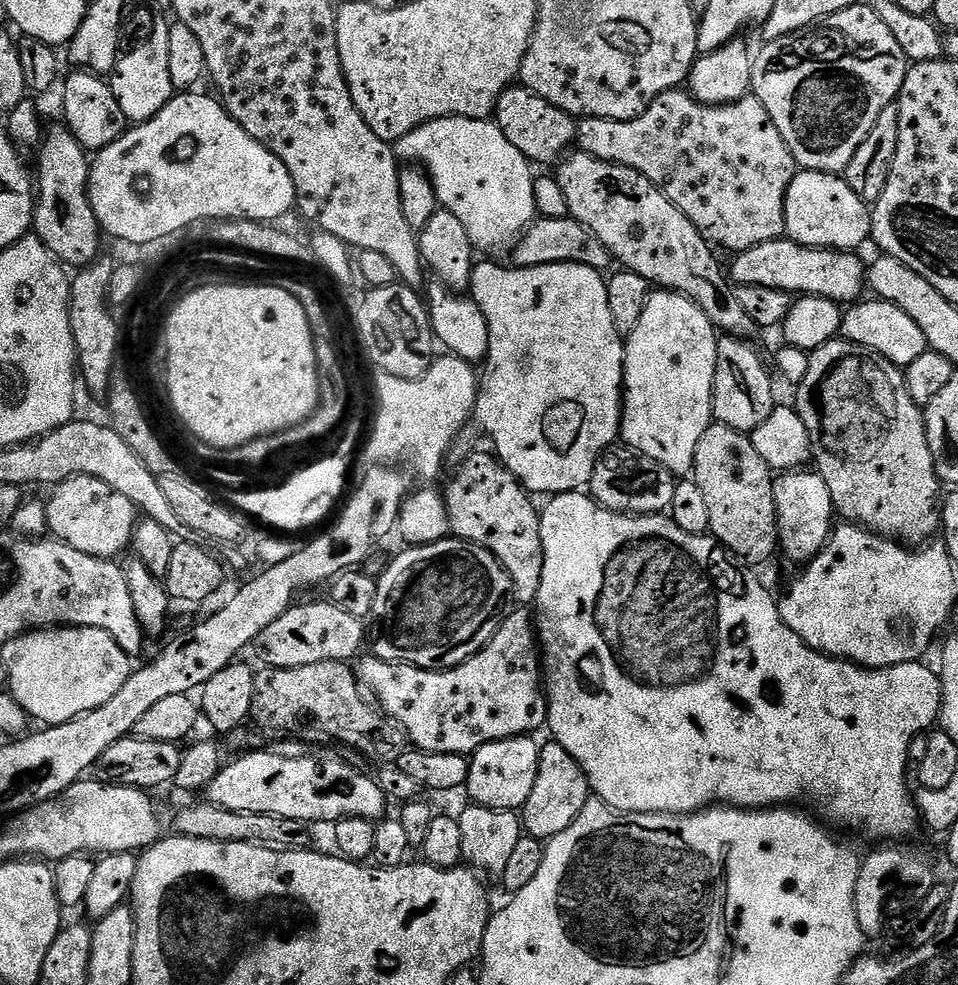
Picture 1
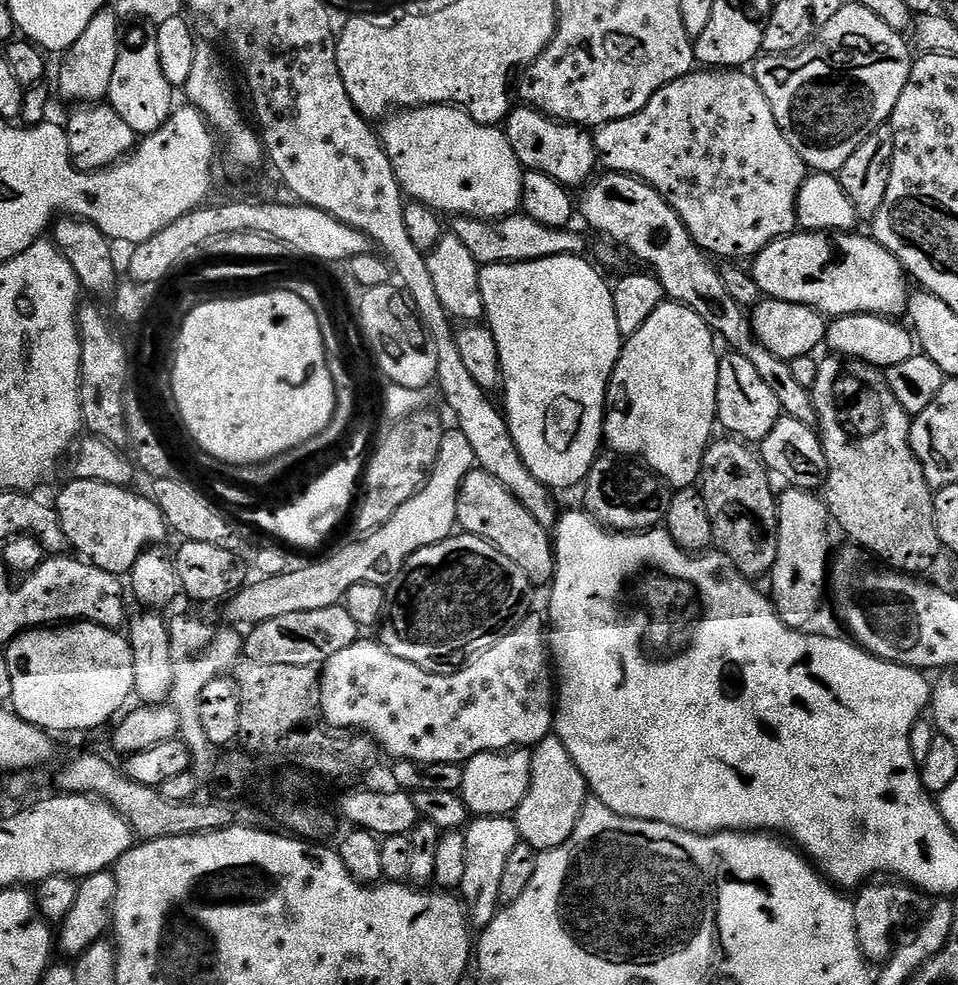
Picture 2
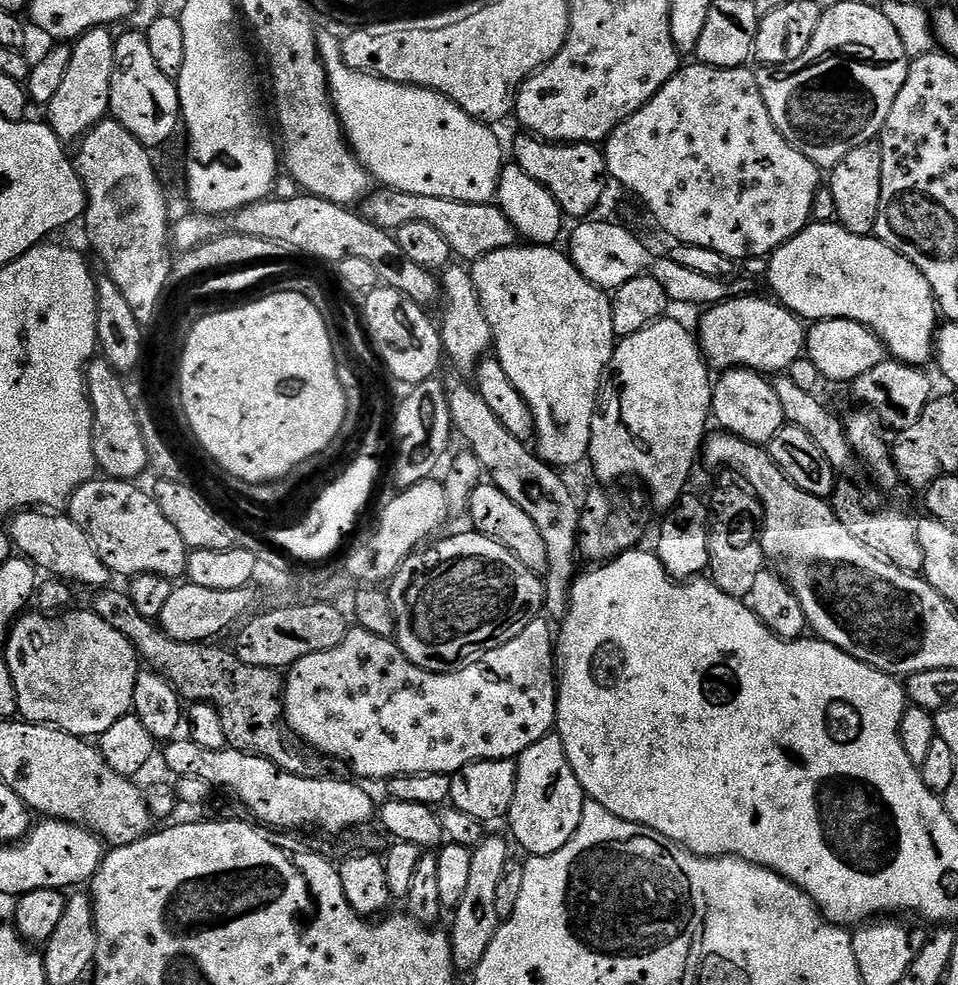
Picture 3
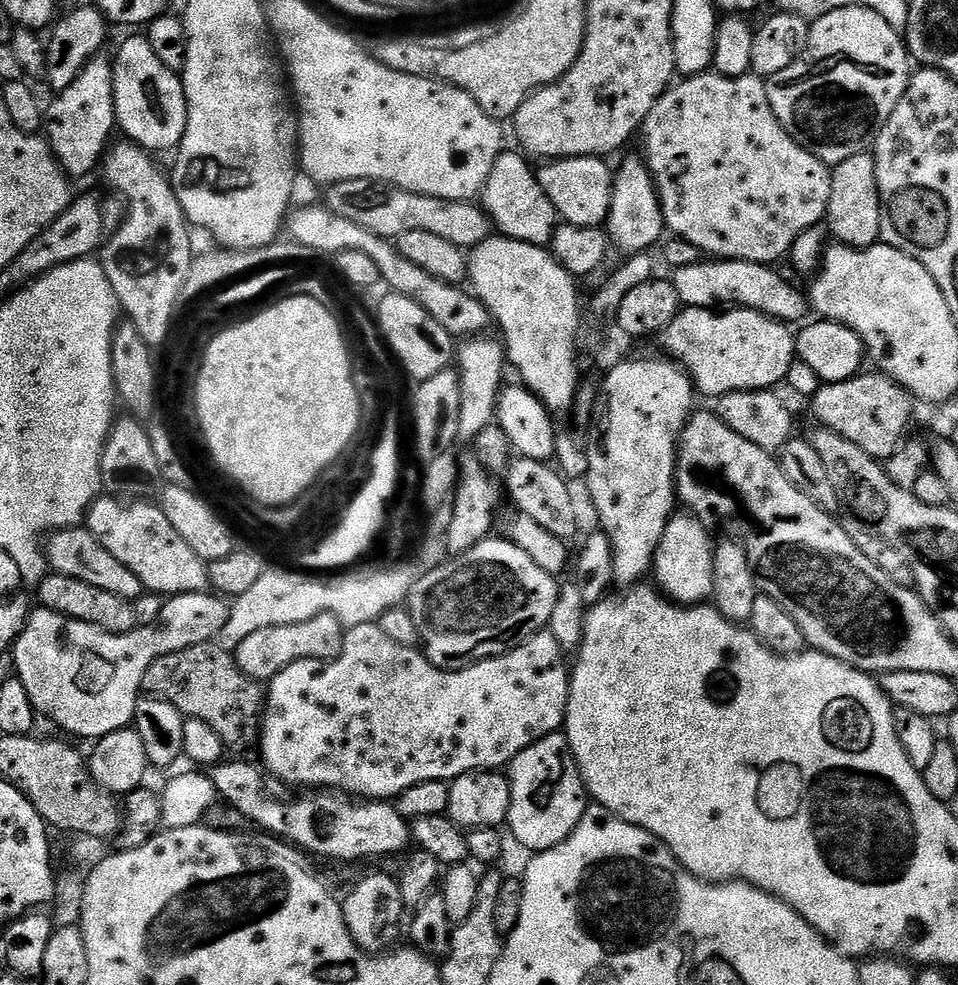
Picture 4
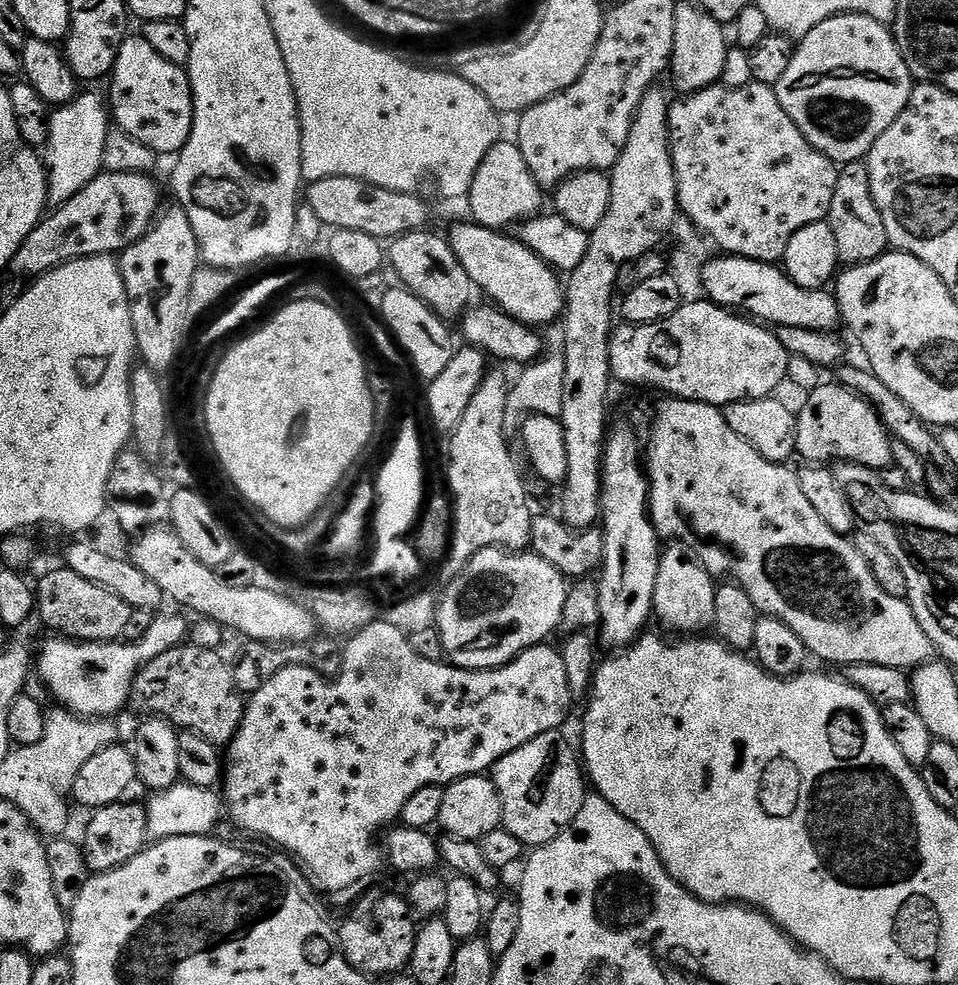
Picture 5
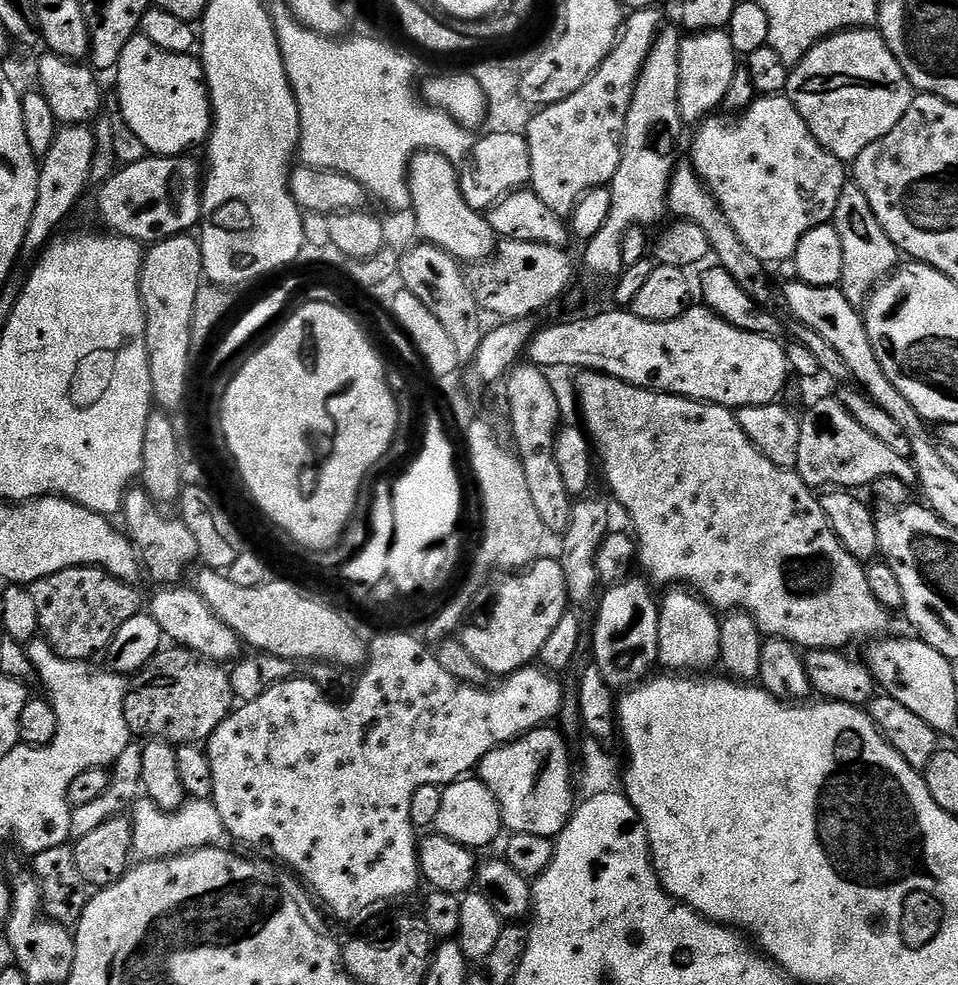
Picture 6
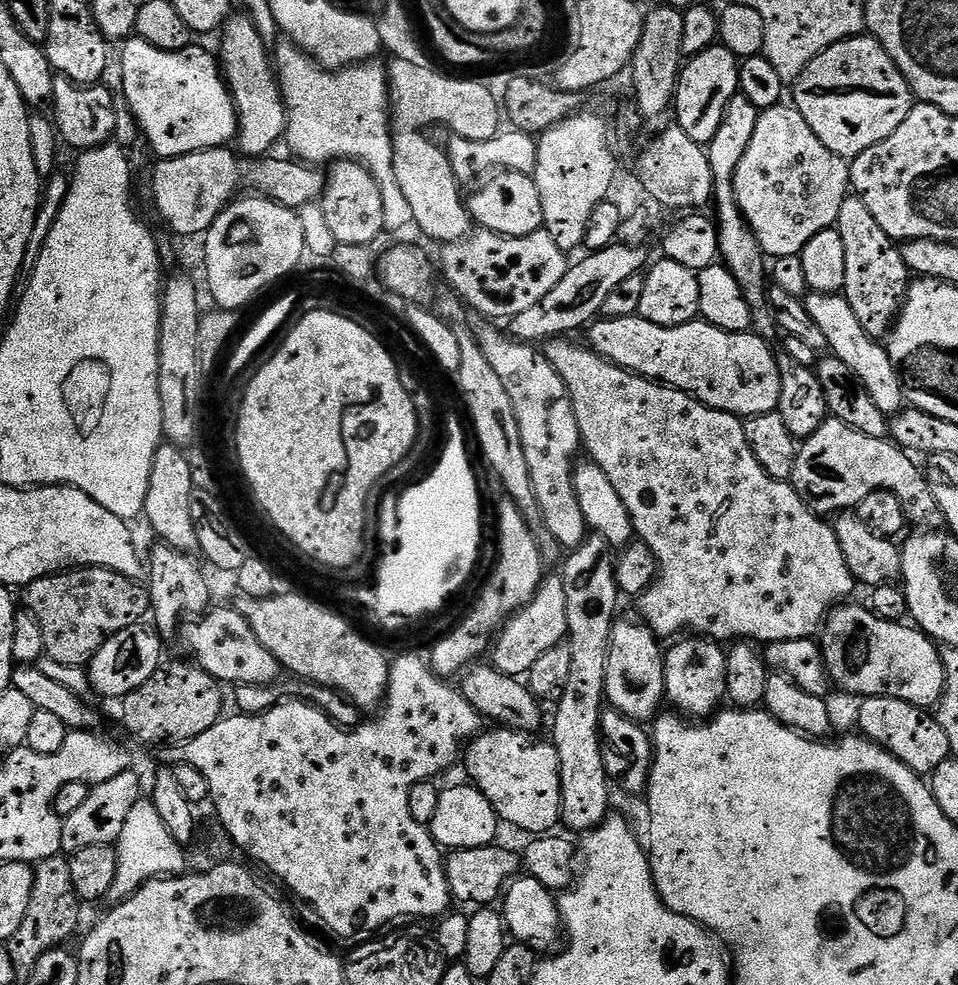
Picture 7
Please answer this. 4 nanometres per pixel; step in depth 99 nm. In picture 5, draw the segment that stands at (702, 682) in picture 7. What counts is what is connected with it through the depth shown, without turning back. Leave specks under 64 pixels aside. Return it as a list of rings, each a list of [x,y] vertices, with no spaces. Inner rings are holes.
[[[672,542],[661,551],[658,578],[654,582],[654,616],[672,634],[704,634],[716,622],[714,598],[717,581],[704,568],[699,559],[691,556],[689,549]]]

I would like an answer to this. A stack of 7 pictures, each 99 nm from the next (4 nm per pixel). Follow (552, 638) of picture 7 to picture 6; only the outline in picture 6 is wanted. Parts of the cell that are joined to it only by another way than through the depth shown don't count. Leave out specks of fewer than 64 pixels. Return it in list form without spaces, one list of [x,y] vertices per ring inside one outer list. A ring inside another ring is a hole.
[[[540,558],[519,574],[505,575],[496,588],[496,604],[492,604],[476,621],[465,623],[458,632],[462,646],[493,677],[503,678],[539,661],[542,646],[554,634],[554,626],[562,622],[570,601],[566,574],[559,559]]]

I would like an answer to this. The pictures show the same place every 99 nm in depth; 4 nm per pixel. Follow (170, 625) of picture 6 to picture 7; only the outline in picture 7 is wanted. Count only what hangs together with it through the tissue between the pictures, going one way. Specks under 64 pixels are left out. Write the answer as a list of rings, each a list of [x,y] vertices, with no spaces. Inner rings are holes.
[[[235,607],[215,608],[193,619],[196,620],[193,624],[183,625],[182,640],[184,636],[192,651],[191,659],[224,686],[277,683],[282,676],[278,658],[274,658],[274,654],[270,654],[270,650],[258,642],[258,634],[254,634],[248,619]]]

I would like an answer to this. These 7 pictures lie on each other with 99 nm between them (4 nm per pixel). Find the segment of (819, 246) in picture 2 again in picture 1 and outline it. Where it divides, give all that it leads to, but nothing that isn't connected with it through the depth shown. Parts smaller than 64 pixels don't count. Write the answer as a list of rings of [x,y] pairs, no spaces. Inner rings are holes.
[[[781,238],[754,246],[739,253],[730,268],[730,280],[733,285],[766,286],[777,288],[789,294],[821,296],[835,300],[844,306],[861,299],[866,288],[866,264],[851,251],[836,251],[834,248],[808,248],[794,241]]]

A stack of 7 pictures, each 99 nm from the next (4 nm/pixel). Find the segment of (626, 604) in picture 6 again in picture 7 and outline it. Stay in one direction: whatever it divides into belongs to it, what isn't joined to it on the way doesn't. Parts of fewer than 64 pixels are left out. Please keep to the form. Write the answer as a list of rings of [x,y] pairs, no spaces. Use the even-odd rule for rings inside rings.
[[[617,619],[612,625],[612,641],[606,658],[606,682],[604,683],[604,695],[607,703],[615,711],[629,716],[637,722],[648,722],[661,711],[660,703],[663,705],[666,700],[664,691],[664,654],[665,649],[660,648],[661,641],[648,629],[647,624],[639,619],[624,620]]]

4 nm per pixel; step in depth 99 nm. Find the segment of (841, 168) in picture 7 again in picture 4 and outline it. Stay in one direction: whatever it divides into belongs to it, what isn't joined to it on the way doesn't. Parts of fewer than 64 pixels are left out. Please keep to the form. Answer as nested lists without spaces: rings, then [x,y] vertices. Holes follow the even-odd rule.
[[[709,70],[681,79],[673,83],[667,92],[658,98],[654,110],[644,120],[642,137],[644,136],[644,152],[642,159],[647,164],[653,182],[656,183],[656,193],[660,199],[660,209],[664,215],[665,229],[673,237],[690,242],[701,253],[721,260],[745,260],[748,263],[775,265],[775,260],[780,260],[789,255],[792,244],[806,230],[819,225],[828,215],[830,202],[830,182],[832,174],[829,165],[823,164],[810,150],[806,150],[791,134],[778,122],[774,110],[770,110],[770,98],[766,98],[764,80],[755,74],[747,76],[720,76],[714,70]]]

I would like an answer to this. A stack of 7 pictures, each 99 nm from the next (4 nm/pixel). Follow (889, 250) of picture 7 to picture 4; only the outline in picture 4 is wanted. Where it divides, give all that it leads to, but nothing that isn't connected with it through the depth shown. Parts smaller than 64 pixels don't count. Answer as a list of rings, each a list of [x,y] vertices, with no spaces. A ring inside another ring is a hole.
[[[871,151],[859,152],[831,169],[830,202],[826,228],[831,239],[847,248],[869,248],[881,243],[882,206],[878,194],[878,174]]]

